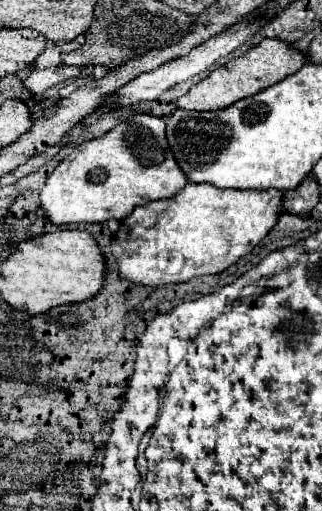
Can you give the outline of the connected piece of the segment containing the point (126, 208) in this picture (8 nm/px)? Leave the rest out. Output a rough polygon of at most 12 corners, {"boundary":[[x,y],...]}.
{"boundary":[[156,116],[82,142],[48,176],[54,224],[122,220],[188,184]]}

